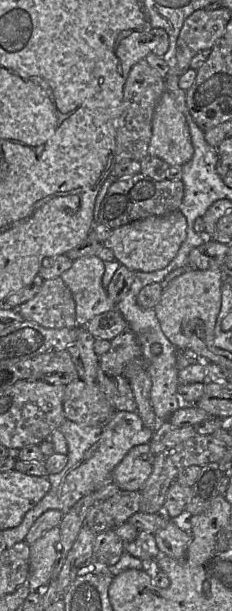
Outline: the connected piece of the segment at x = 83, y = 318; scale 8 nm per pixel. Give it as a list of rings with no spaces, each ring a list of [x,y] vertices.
[[[97,255],[80,257],[60,277],[71,290],[76,304],[76,322],[85,326],[96,315],[115,308],[102,285],[104,261]]]

